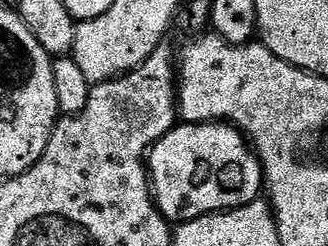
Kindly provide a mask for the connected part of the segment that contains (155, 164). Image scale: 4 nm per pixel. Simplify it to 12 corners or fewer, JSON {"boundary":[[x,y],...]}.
{"boundary":[[178,123],[147,154],[170,223],[263,193],[235,125]]}

